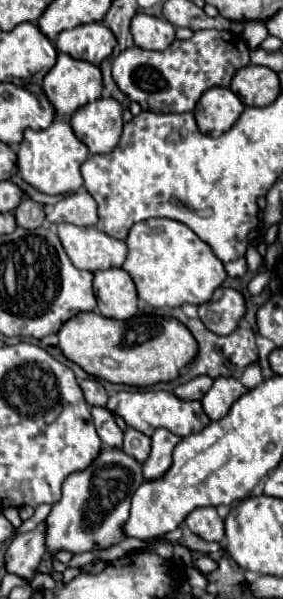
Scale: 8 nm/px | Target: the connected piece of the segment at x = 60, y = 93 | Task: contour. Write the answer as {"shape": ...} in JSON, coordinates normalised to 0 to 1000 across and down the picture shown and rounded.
{"shape":[[[223,87],[201,93],[194,110],[152,130],[152,154],[159,154],[166,167],[187,174],[194,187],[208,194],[230,194],[230,197],[251,197],[265,184],[279,184],[286,177],[343,167],[357,160],[357,150],[364,150],[357,117],[336,107],[272,100],[244,90],[223,90]]]}

